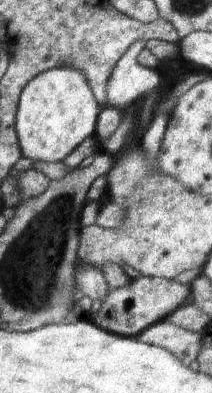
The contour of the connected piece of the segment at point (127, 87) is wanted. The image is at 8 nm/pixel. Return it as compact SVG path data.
M144 40L134 43L119 59L107 87L108 107L124 111L144 95L154 95L157 99L158 85L162 83L162 77L156 69L145 68L136 60L145 43Z

